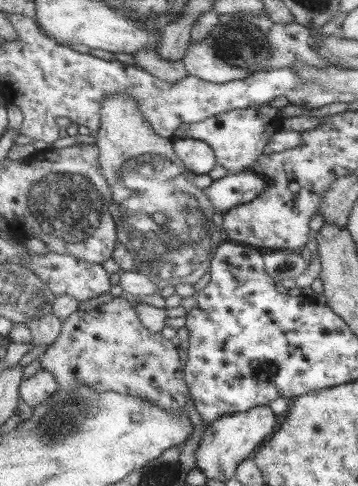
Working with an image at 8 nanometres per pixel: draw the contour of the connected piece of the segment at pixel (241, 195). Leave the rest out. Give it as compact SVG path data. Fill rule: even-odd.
M251 171L229 173L216 179L209 187L208 196L221 213L229 211L233 206L243 205L259 197L270 181Z

